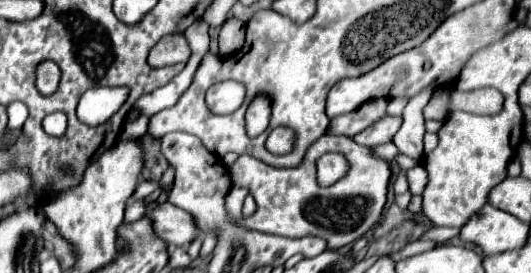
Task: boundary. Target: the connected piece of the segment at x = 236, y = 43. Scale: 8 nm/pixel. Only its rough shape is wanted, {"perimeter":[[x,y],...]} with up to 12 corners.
{"perimeter":[[223,23],[219,55],[231,55],[243,47],[245,23]]}

